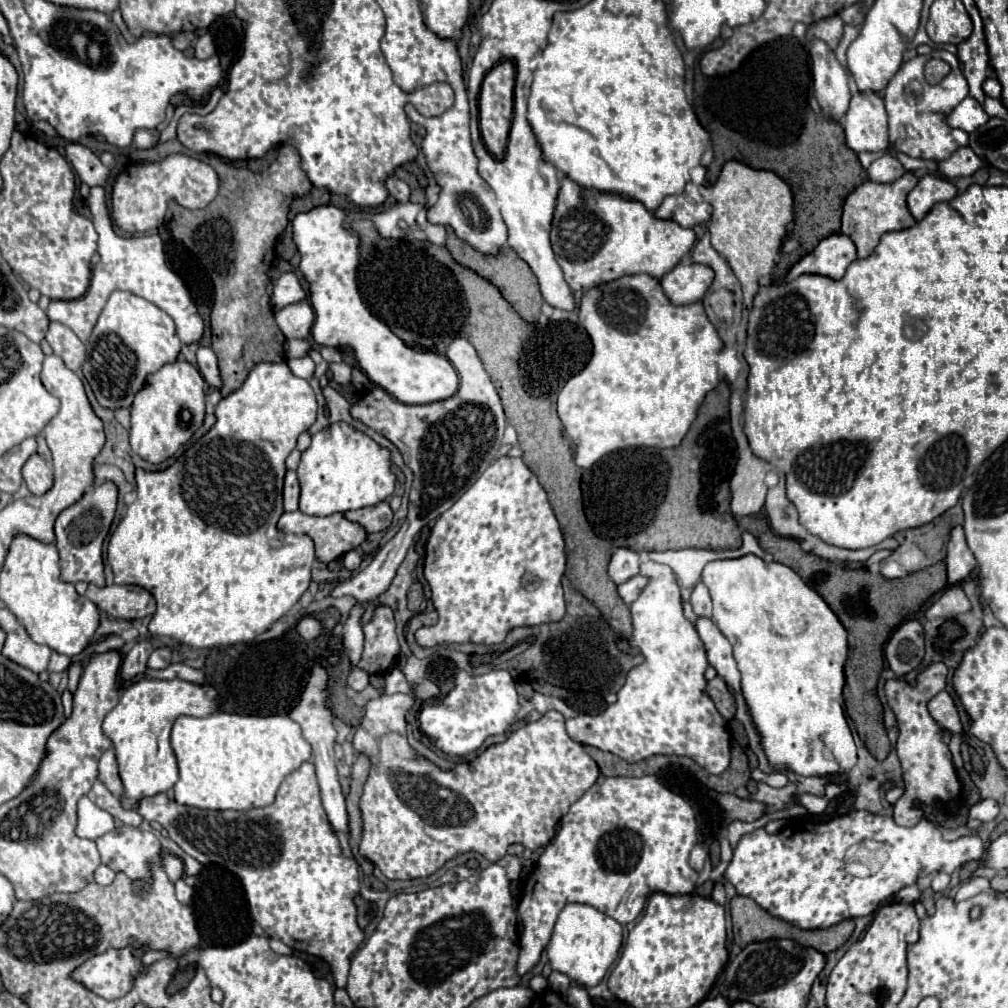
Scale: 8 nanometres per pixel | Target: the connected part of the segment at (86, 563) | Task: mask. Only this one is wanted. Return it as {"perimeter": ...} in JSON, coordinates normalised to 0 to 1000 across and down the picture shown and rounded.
{"perimeter":[[[103,479],[99,483],[89,483],[79,497],[63,505],[56,515],[56,541],[60,549],[60,574],[67,578],[93,578],[103,582],[103,559],[101,559],[101,539],[107,531],[115,509],[117,485],[113,479]]]}

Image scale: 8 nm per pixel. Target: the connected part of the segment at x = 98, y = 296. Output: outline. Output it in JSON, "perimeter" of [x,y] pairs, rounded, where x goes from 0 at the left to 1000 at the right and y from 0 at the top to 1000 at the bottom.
{"perimeter":[[[99,184],[89,186],[87,199],[89,199],[93,225],[97,231],[99,261],[91,267],[91,283],[87,285],[85,293],[81,293],[79,297],[71,297],[71,299],[50,299],[50,303],[46,307],[46,311],[50,309],[50,318],[58,318],[58,320],[69,324],[81,336],[81,340],[85,340],[105,297],[109,295],[111,289],[121,287],[121,289],[139,293],[139,295],[147,297],[149,301],[157,303],[161,309],[165,309],[173,316],[175,330],[183,342],[198,340],[198,336],[202,332],[202,318],[196,313],[196,307],[194,307],[192,299],[188,297],[187,287],[183,285],[181,277],[173,269],[167,267],[161,237],[157,233],[121,235],[121,233],[113,231],[111,219],[109,219],[107,207],[105,207],[105,189]]]}

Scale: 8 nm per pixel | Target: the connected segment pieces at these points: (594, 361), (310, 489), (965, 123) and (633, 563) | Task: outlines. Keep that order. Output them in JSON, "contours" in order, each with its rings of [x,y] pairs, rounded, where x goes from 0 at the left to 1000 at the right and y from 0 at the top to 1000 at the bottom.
{"contours":[[[[641,271],[617,273],[583,287],[575,295],[573,314],[585,332],[587,354],[575,370],[562,378],[554,392],[554,412],[562,432],[571,441],[571,459],[575,463],[587,463],[595,453],[619,443],[673,443],[698,392],[712,382],[710,356],[718,342],[698,311],[696,299],[669,303],[659,293],[651,275]]],[[[335,418],[325,422],[323,426],[310,432],[308,443],[300,449],[298,461],[296,461],[296,477],[298,477],[298,507],[304,511],[329,511],[329,509],[343,509],[349,505],[359,505],[365,501],[373,501],[381,495],[385,495],[391,487],[393,473],[389,469],[387,459],[387,447],[379,441],[375,441],[371,436],[367,436],[363,430],[351,426],[349,422]]],[[[958,96],[950,106],[944,108],[942,116],[940,116],[940,124],[950,126],[958,132],[964,132],[968,126],[976,124],[980,120],[980,114],[976,112],[974,104],[968,102],[968,98]]],[[[613,543],[605,555],[603,570],[611,580],[623,576],[635,566],[635,551],[623,543]]]]}

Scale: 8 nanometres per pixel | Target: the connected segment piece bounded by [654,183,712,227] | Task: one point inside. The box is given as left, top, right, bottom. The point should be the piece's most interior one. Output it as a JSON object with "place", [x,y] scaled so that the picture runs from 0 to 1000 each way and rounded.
{"place":[683,206]}

